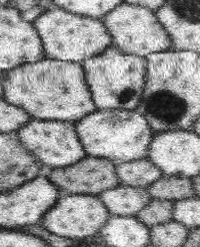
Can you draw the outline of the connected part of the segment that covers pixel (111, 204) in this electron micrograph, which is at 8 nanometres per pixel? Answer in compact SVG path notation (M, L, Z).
M119 185L101 191L97 196L111 215L133 217L152 199L146 187Z

